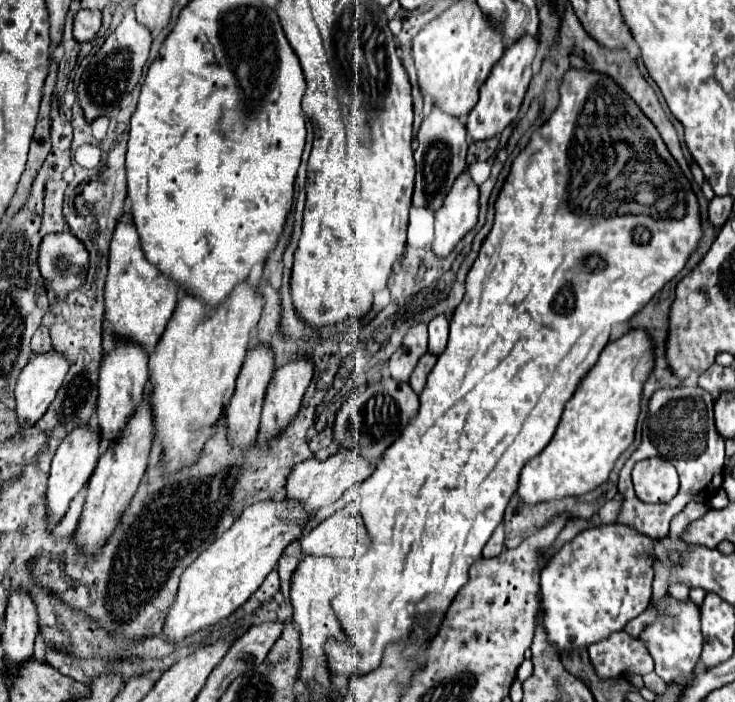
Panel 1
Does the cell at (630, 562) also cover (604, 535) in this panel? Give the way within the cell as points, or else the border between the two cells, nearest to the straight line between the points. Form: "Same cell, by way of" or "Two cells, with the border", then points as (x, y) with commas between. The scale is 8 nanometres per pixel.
Same cell, by way of (623, 552)

